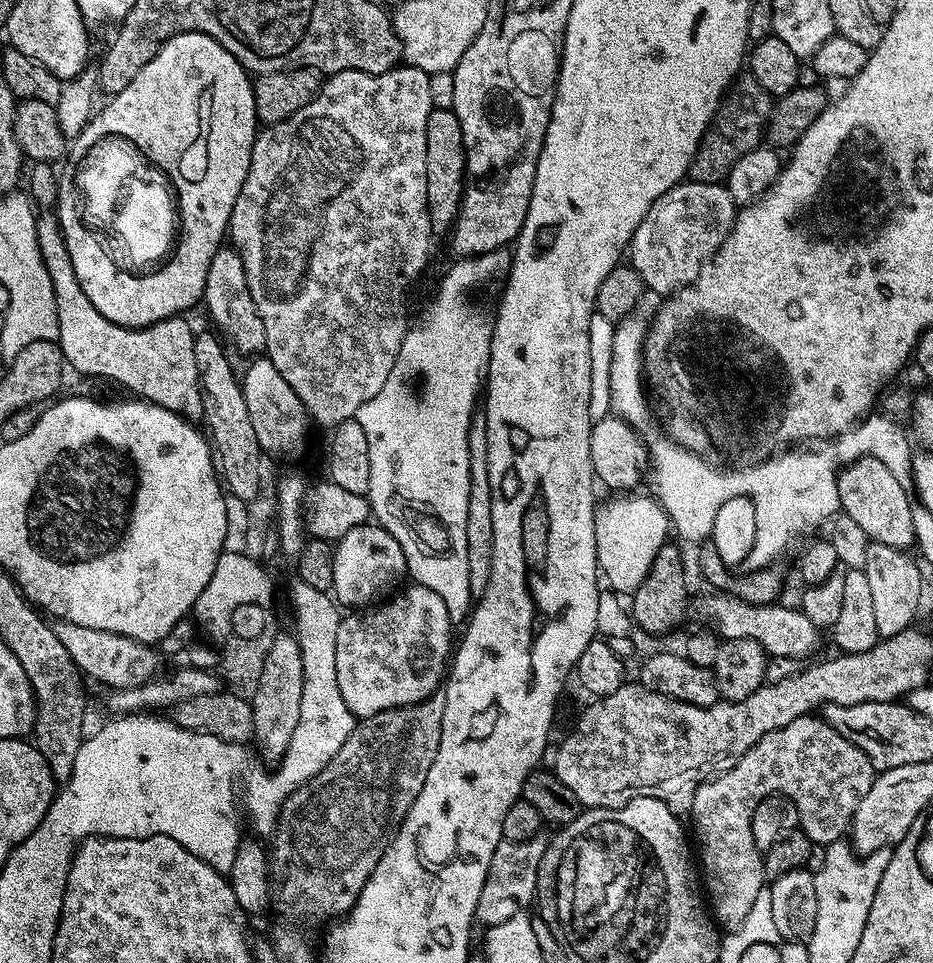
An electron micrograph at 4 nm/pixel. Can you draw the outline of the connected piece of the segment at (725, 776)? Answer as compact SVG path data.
M809 714L794 718L790 726L775 728L770 734L758 738L758 742L754 742L754 746L750 746L746 754L742 754L733 768L700 784L692 796L690 817L692 816L692 824L696 827L696 844L700 847L698 864L699 867L700 864L704 867L702 888L715 923L724 930L737 930L743 926L743 920L754 905L752 864L759 865L762 854L754 846L750 822L762 798L777 794L790 797L794 806L798 806L799 831L806 833L813 845L827 846L849 831L855 810L870 790L873 779L874 769L870 758L866 758L866 754L862 754L862 750L858 750L854 742L846 742L846 738L842 738L842 734L838 734L838 730L834 730L819 715Z

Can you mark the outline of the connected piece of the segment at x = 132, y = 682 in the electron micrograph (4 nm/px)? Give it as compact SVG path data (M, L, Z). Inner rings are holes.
M56 620L52 624L52 629L54 634L58 634L58 642L66 646L66 654L70 654L70 658L81 673L89 681L92 679L105 684L105 689L115 690L142 686L156 679L161 671L161 657L157 649L132 638L126 638L108 630L94 630L90 626L78 626L74 622L65 620Z

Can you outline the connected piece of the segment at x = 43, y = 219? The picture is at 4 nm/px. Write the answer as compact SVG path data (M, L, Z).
M55 211L40 212L36 217L38 250L53 282L57 300L58 345L63 363L84 376L101 376L129 388L133 397L147 400L196 422L204 415L204 395L198 378L198 362L194 362L194 328L180 316L171 316L145 328L127 328L102 318L94 310L94 302L86 298L66 250L60 218Z

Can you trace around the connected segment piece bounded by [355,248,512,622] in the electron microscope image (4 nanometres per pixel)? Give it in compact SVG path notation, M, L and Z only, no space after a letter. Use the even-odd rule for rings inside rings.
M499 248L452 263L456 264L450 265L448 273L440 280L432 309L417 324L415 321L404 335L394 370L390 370L382 390L378 390L378 394L358 410L355 420L358 426L362 426L366 442L370 445L370 490L367 497L375 523L392 534L402 546L407 575L415 583L426 586L426 590L434 590L434 594L446 602L446 614L450 614L453 622L460 622L469 615L474 604L466 563L466 504L470 502L468 435L472 416L478 411L476 399L480 396L480 387L486 384L486 373L490 368L488 355L492 349L494 323L493 313L476 304L472 295L491 276L503 277L507 273L512 264L512 254L508 248ZM415 372L424 375L418 397L413 395L412 375Z

